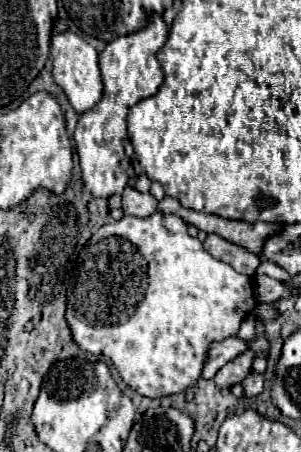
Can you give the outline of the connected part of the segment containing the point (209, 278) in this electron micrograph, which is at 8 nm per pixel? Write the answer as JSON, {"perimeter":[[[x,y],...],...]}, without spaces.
{"perimeter":[[[156,212],[148,218],[136,218],[136,216],[124,216],[118,222],[106,224],[102,226],[86,244],[84,254],[82,254],[82,264],[78,268],[76,274],[76,282],[74,286],[68,290],[66,294],[66,322],[70,326],[72,332],[72,340],[84,350],[90,352],[94,356],[106,356],[112,360],[114,368],[118,370],[120,378],[140,396],[148,396],[148,398],[162,398],[162,396],[170,396],[170,394],[178,394],[186,388],[192,388],[198,378],[202,376],[202,368],[208,360],[208,348],[212,342],[220,342],[224,338],[236,336],[238,328],[242,324],[242,320],[256,308],[256,294],[254,294],[254,282],[252,278],[238,274],[230,264],[224,264],[216,258],[212,258],[202,242],[198,238],[192,238],[184,226],[188,226],[180,216],[172,216],[172,214],[162,214]]]}

